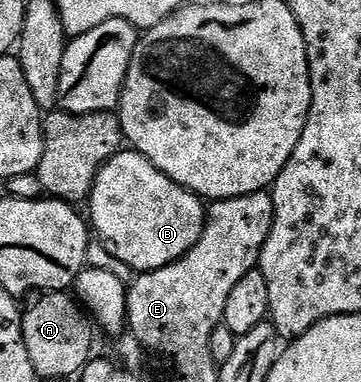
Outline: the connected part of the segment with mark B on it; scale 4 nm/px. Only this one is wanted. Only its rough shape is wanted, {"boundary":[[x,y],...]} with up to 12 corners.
{"boundary":[[118,151],[93,182],[96,238],[133,273],[199,241],[198,196]]}

